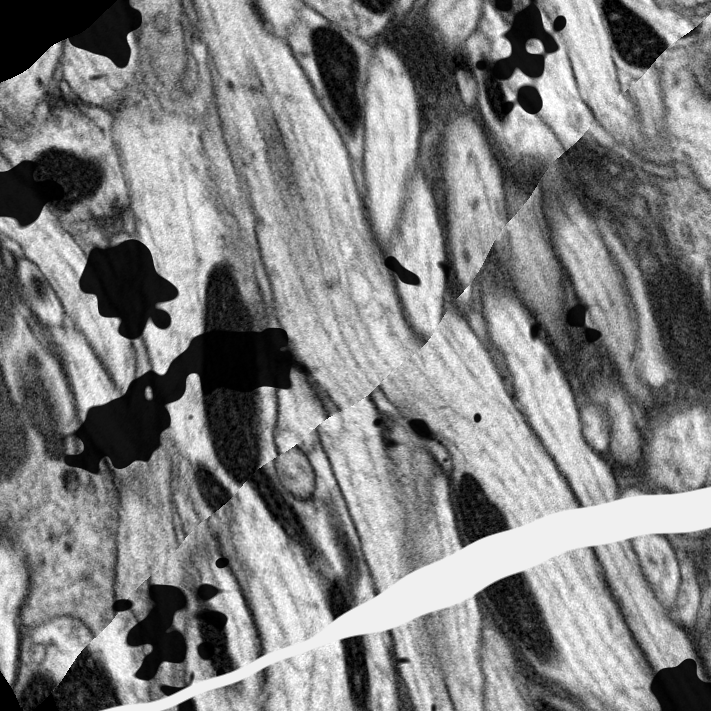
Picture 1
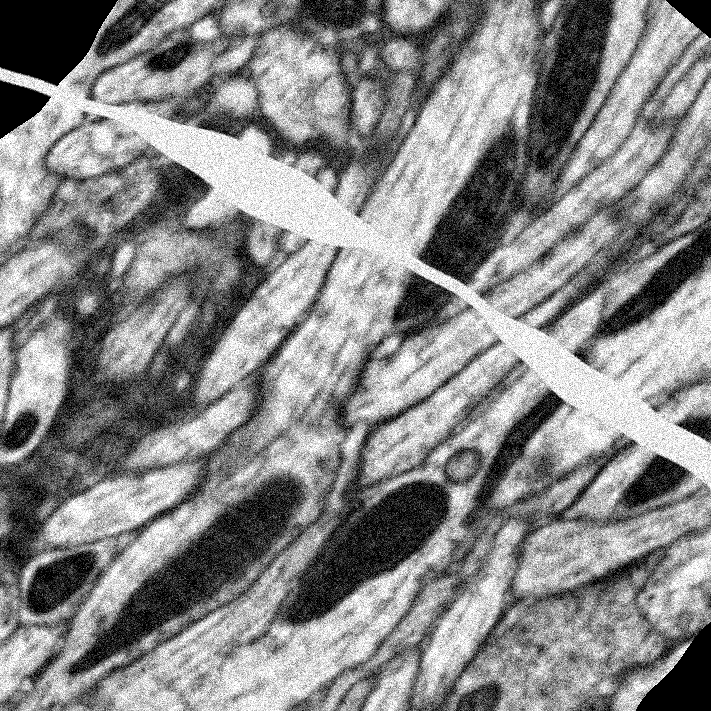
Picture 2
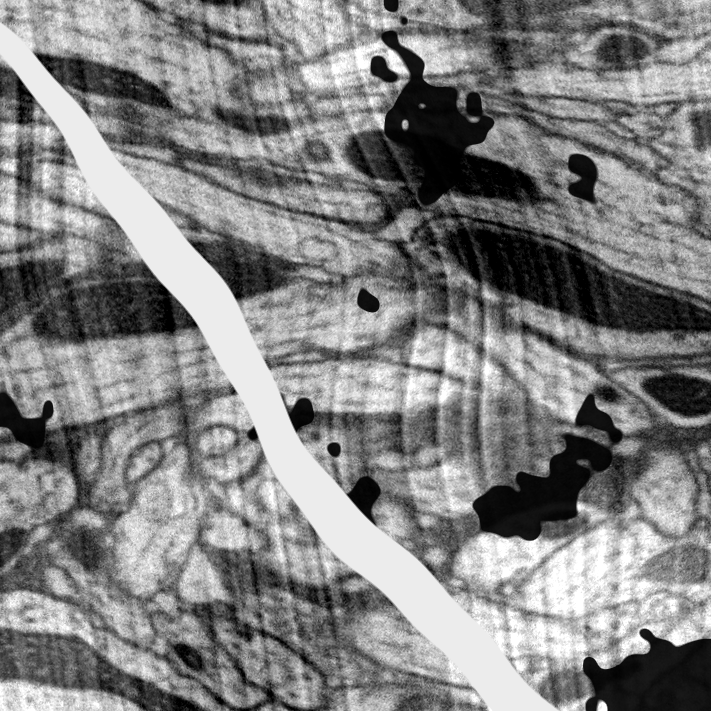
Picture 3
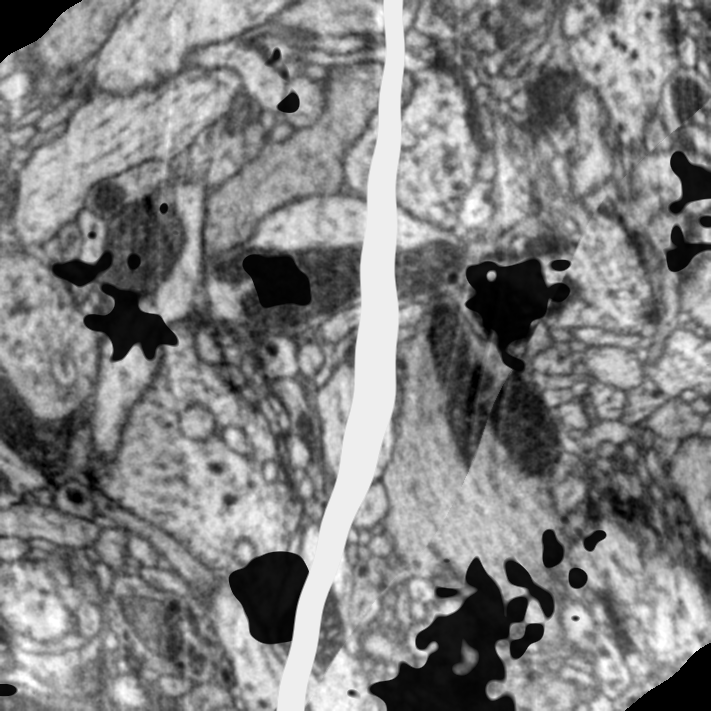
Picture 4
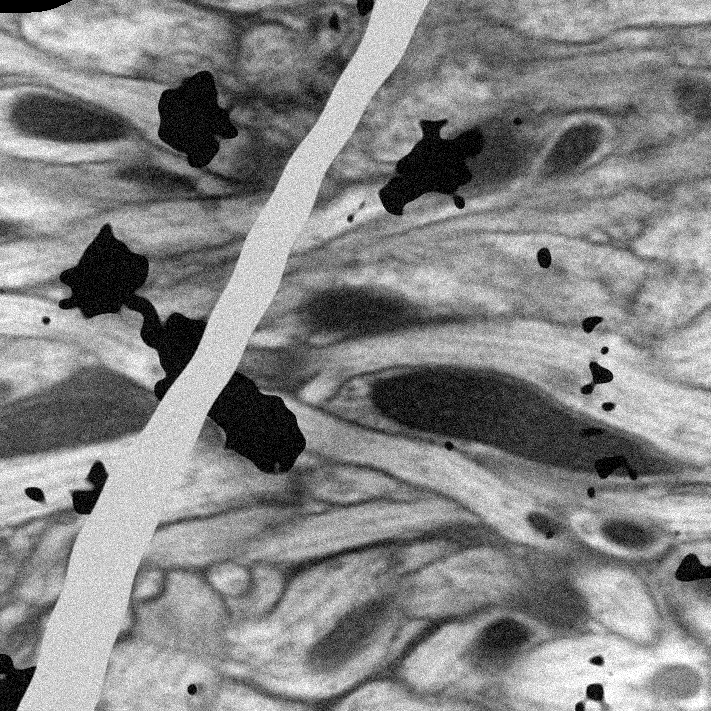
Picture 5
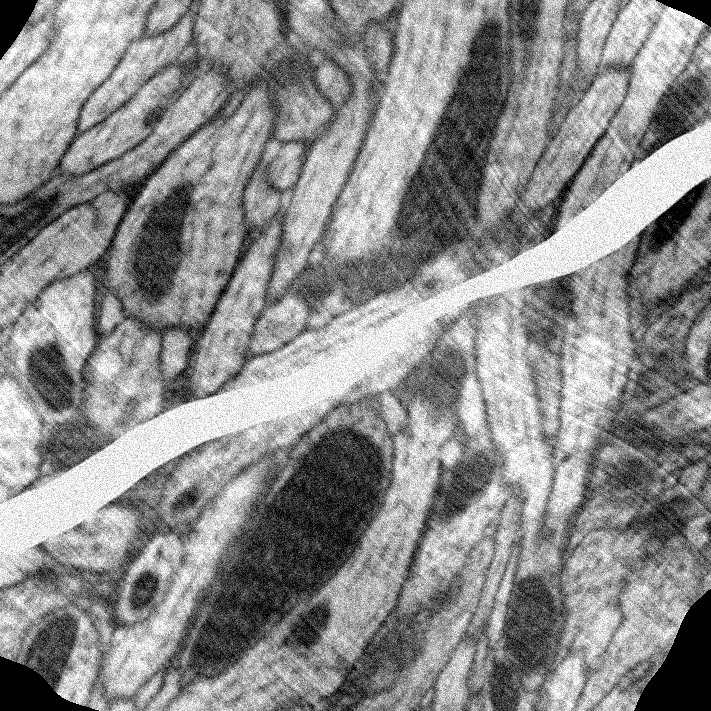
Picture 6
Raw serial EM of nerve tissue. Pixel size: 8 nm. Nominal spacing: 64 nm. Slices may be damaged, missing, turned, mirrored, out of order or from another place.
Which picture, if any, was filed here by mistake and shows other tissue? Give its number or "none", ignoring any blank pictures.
4

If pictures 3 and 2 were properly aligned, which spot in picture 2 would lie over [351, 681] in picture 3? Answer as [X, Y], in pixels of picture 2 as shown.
[55, 194]

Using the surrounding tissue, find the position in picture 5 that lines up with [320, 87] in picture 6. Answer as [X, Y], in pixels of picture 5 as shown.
[161, 588]

